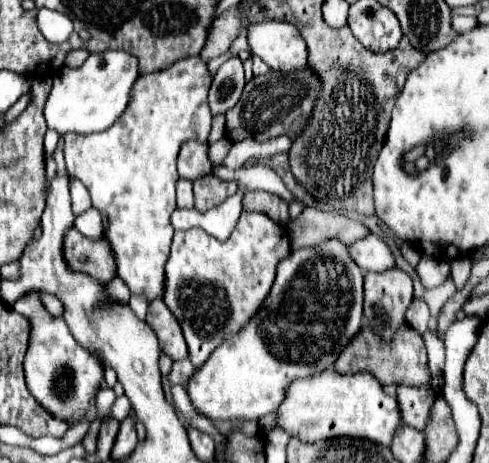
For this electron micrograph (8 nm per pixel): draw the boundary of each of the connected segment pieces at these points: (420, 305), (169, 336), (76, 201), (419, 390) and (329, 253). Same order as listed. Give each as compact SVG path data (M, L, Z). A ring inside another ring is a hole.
M413 299L413 303L407 309L407 325L423 335L427 331L427 325L423 325L423 323L427 323L427 321L429 321L427 303L423 299Z
M155 299L149 305L147 325L155 331L155 335L159 339L159 347L165 355L169 355L173 361L189 357L181 327L179 327L175 315L167 309L167 305L161 299Z
M71 179L71 199L73 199L73 215L83 215L87 209L91 209L91 197L89 191L83 187L79 179Z
M399 385L397 401L401 405L401 413L405 425L415 427L417 431L425 431L429 423L429 411L435 403L435 393L429 385L413 387L413 385Z
M339 239L323 241L317 247L291 251L277 267L275 283L259 311L249 319L247 327L235 335L227 335L211 353L211 359L189 379L187 393L199 415L209 419L261 419L273 413L285 399L291 381L321 373L337 361L341 351L363 327L363 273L347 255L347 245Z

